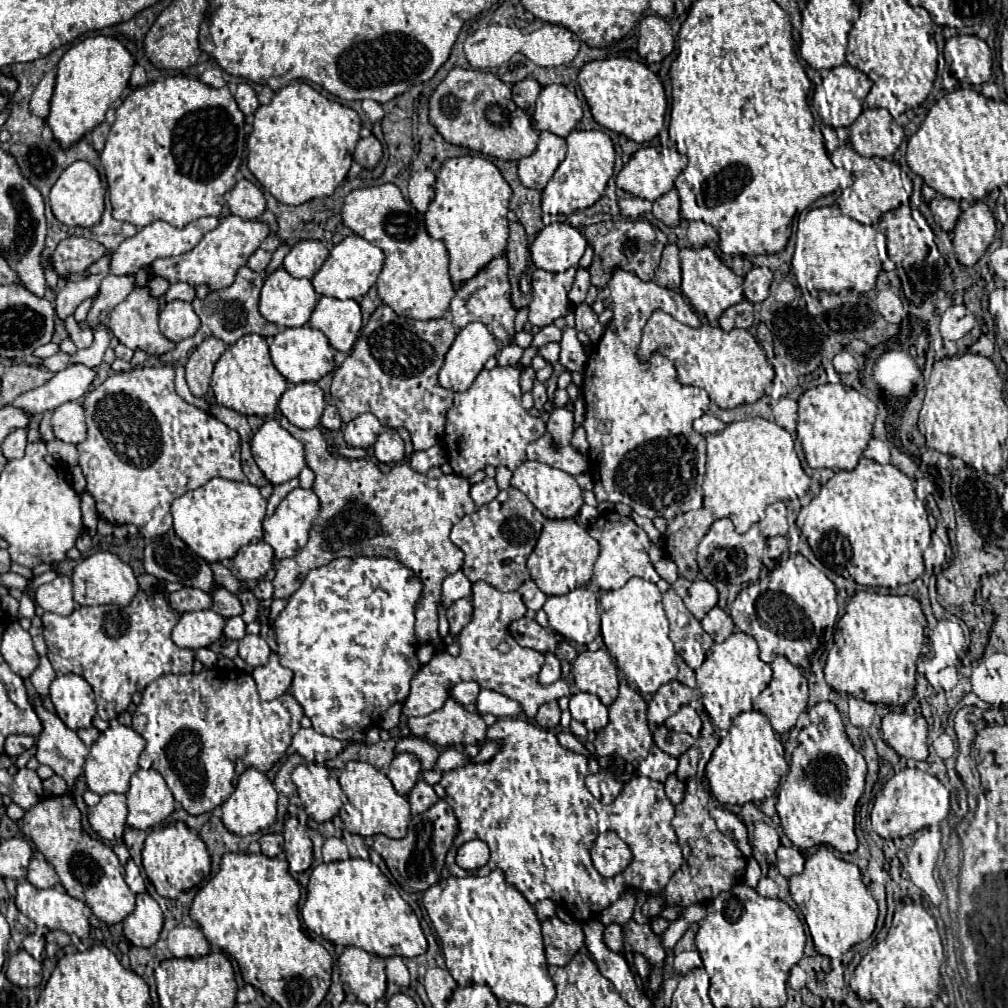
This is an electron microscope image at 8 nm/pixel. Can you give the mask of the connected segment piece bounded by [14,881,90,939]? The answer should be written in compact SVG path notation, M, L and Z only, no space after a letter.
M28 881L16 885L16 907L36 925L48 927L50 931L60 929L80 939L88 935L88 917L84 915L84 903L70 897L66 891L56 887L38 889Z

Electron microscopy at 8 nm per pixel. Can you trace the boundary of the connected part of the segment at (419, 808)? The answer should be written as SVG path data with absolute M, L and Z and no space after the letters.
M418 779L418 783L408 795L408 801L412 805L412 815L418 815L424 813L428 807L432 807L438 801L438 795L432 789L432 785L428 785L424 779Z

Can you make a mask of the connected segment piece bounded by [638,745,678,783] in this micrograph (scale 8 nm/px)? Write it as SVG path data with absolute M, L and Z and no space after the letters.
M652 745L648 757L646 757L644 761L640 761L638 773L640 773L640 775L646 775L646 777L650 777L650 779L656 779L656 781L660 781L660 783L664 783L664 779L666 779L670 773L674 773L676 767L678 767L678 761L676 761L672 755L664 753L664 751L660 751L660 747Z

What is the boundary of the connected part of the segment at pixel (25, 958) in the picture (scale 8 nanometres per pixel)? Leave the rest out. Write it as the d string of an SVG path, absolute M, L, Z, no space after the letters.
M20 949L8 959L6 977L18 987L36 987L42 981L42 963L36 961L28 951Z

